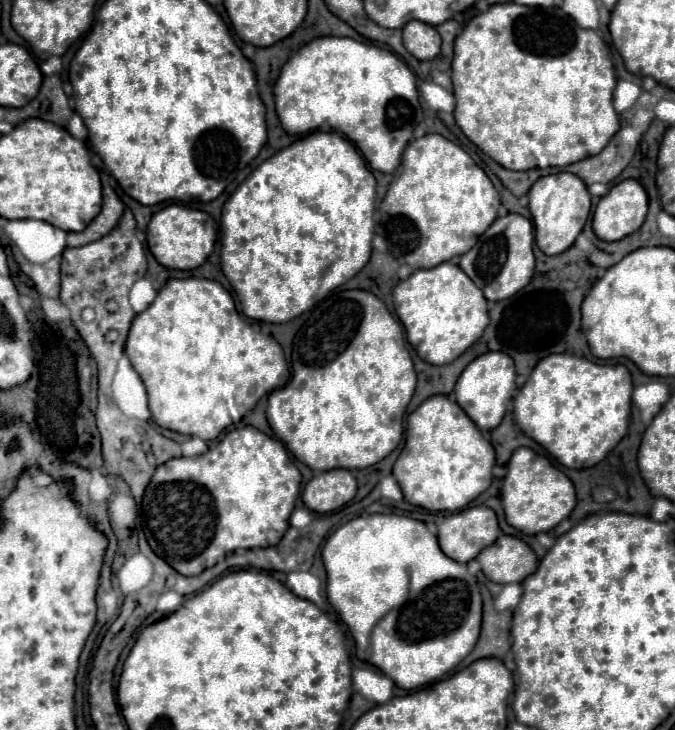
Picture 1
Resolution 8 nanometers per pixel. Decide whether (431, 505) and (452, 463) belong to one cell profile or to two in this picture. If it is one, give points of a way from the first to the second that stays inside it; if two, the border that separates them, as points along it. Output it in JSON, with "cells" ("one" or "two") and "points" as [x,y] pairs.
{"cells":"one","points":[[432,501],[442,481],[446,465]]}

